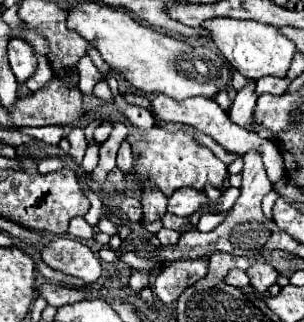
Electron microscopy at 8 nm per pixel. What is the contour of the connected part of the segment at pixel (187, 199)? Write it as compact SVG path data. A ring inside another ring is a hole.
M182 187L180 191L176 191L170 199L168 199L168 213L180 215L180 217L190 217L194 211L198 211L200 207L208 207L208 199L204 193L196 193L188 187Z

